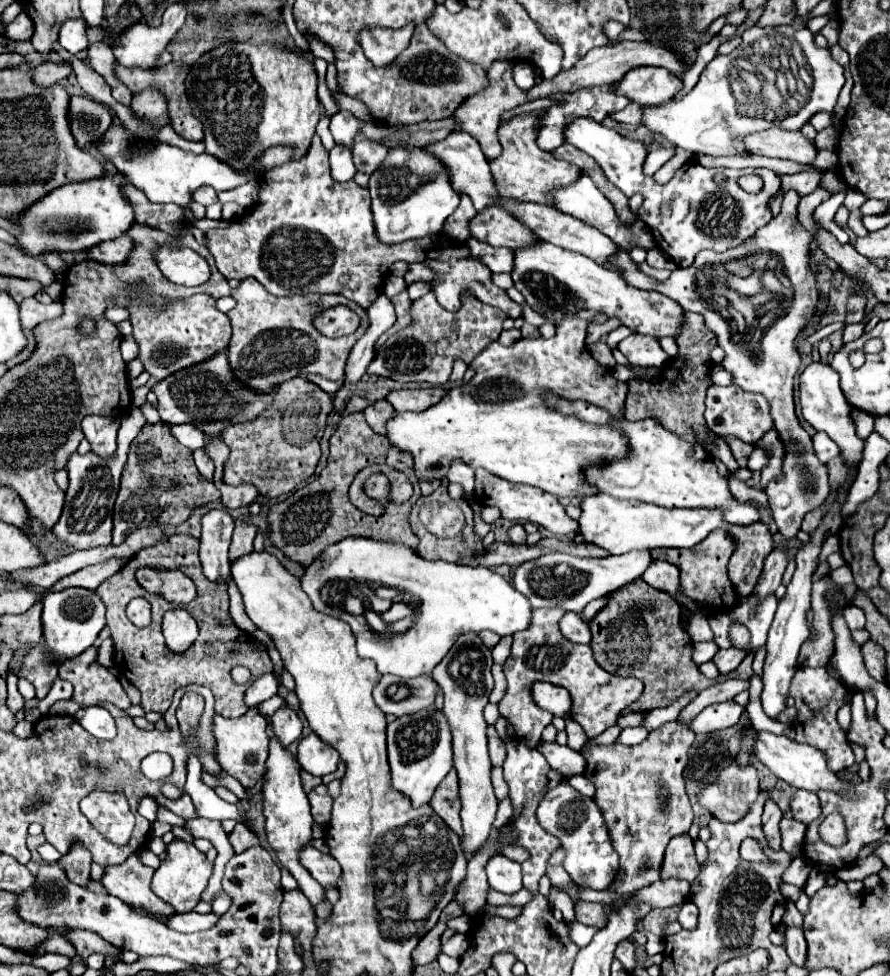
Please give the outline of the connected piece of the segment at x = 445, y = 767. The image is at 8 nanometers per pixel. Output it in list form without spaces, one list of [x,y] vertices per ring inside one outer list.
[[[434,706],[410,716],[400,716],[388,724],[388,760],[392,784],[412,798],[412,806],[428,804],[436,786],[452,770],[452,732],[446,716]]]

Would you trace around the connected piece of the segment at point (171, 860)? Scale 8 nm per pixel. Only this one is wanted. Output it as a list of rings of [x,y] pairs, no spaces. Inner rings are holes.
[[[174,840],[172,844],[168,844],[166,858],[162,860],[160,868],[154,874],[152,890],[164,902],[168,902],[176,910],[176,914],[184,914],[192,912],[194,906],[200,902],[200,896],[206,890],[210,876],[212,876],[212,864],[206,860],[206,854],[200,852],[194,844],[188,844],[184,840]]]

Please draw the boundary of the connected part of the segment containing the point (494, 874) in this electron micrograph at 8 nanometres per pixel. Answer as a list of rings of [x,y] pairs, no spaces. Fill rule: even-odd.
[[[498,854],[486,864],[488,882],[502,894],[516,894],[522,888],[522,868],[518,862]]]

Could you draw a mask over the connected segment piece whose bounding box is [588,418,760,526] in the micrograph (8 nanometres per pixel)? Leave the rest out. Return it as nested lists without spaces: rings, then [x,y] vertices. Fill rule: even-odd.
[[[652,418],[640,422],[620,420],[620,428],[628,432],[632,450],[628,458],[588,472],[588,482],[596,484],[600,492],[608,492],[616,498],[636,498],[664,508],[720,510],[724,522],[730,526],[750,526],[760,522],[758,506],[754,502],[740,502],[734,498],[728,488],[728,478],[718,474],[716,464],[700,444],[680,438]]]

